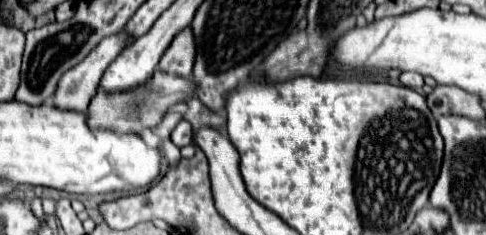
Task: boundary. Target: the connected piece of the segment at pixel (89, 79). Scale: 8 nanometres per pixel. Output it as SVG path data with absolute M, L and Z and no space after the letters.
M121 33L105 37L79 65L69 69L55 91L55 105L69 111L87 111L103 71L121 53Z

